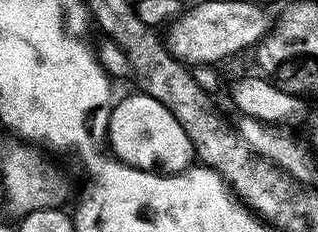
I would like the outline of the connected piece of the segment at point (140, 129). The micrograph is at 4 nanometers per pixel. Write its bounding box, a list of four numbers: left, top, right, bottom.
[108,93,195,173]

